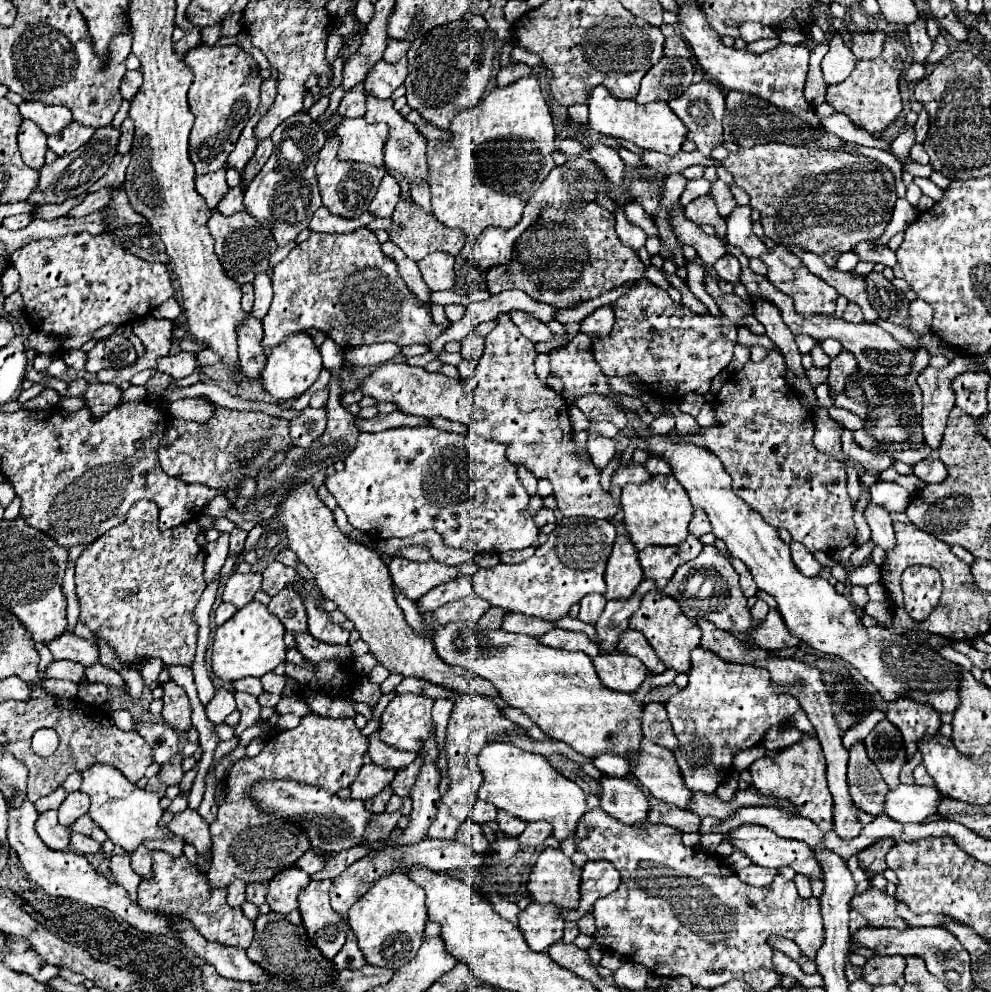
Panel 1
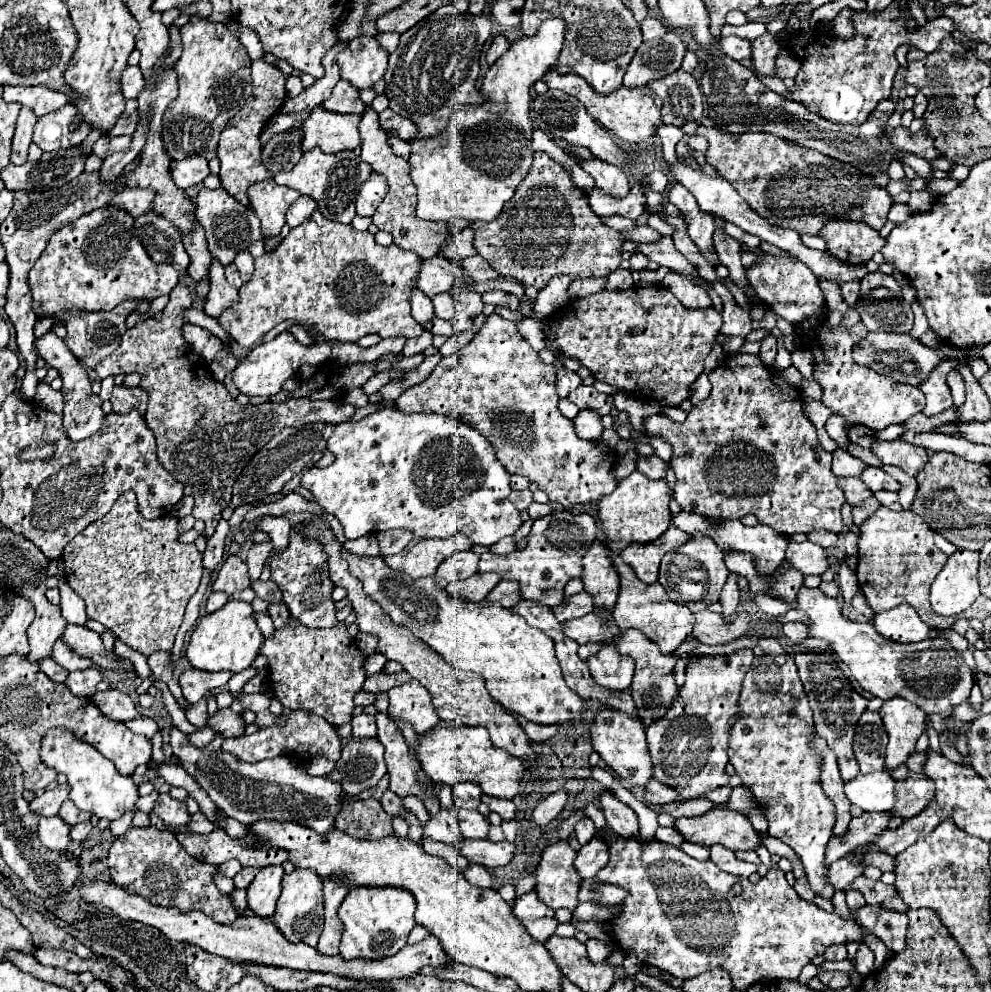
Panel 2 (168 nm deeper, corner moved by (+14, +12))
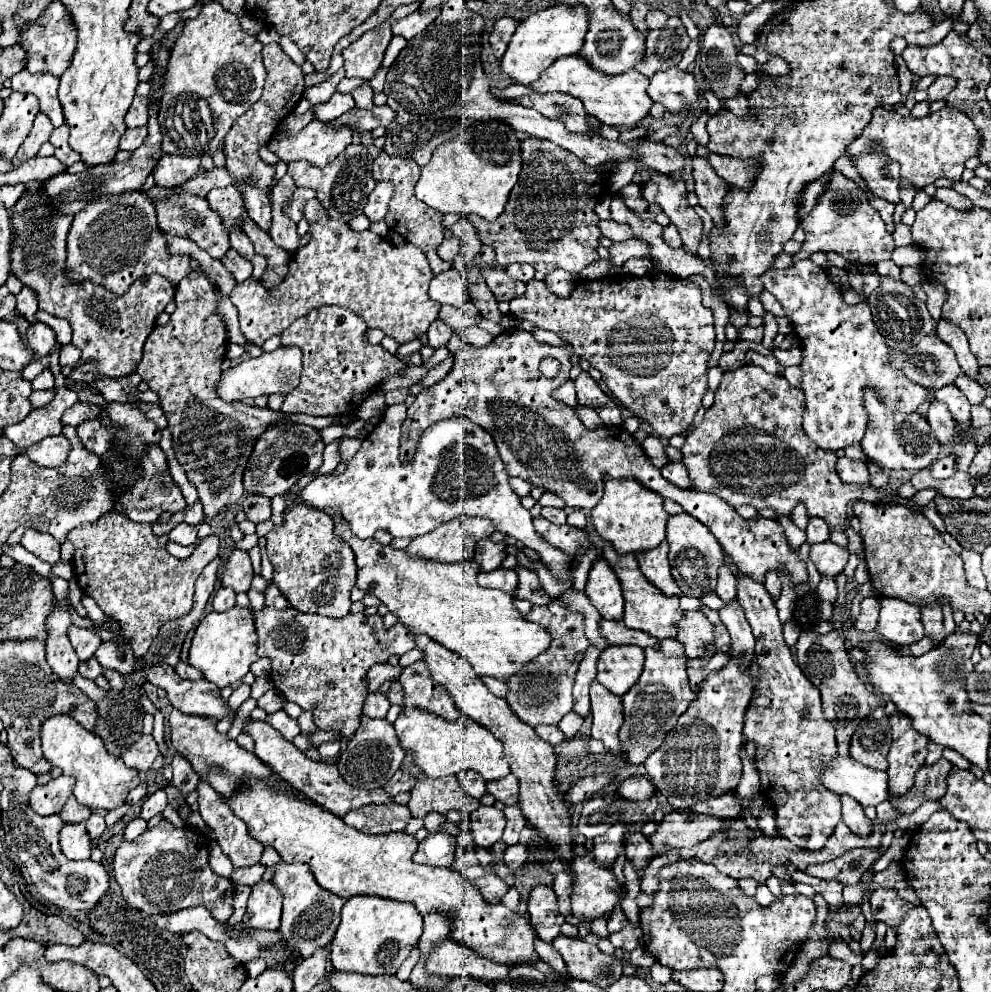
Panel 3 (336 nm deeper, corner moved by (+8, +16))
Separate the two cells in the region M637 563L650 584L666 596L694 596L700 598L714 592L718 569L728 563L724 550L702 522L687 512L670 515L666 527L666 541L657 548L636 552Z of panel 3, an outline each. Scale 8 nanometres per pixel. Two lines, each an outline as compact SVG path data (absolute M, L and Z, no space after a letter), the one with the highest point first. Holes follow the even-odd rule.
M687 512L670 515L666 527L666 542L669 546L668 562L673 579L685 596L700 598L714 592L718 569L728 563L724 550L702 522Z
M666 541L657 548L644 552L636 552L637 563L643 576L650 584L661 590L666 596L682 596L681 590L673 579L671 567L668 562L669 546Z

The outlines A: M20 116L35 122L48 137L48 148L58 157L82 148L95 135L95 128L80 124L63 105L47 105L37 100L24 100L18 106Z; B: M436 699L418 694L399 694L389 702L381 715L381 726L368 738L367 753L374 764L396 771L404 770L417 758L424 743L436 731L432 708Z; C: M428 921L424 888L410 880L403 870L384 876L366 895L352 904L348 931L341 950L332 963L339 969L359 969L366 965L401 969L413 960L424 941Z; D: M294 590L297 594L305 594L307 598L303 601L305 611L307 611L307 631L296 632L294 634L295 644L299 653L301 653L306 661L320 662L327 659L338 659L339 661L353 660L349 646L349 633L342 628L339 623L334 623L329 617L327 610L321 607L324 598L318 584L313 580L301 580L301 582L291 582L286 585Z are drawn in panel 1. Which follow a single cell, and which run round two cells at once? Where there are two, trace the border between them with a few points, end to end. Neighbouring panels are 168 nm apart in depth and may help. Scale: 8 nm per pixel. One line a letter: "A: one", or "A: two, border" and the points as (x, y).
A: two, border (74, 119), (58, 132), (52, 133), (48, 137)
B: two, border (380, 729), (379, 736), (387, 743), (394, 747), (417, 752)
C: two, border (348, 927), (354, 933), (358, 948), (366, 964)
D: two, border (307, 631), (316, 639), (331, 644), (348, 645)

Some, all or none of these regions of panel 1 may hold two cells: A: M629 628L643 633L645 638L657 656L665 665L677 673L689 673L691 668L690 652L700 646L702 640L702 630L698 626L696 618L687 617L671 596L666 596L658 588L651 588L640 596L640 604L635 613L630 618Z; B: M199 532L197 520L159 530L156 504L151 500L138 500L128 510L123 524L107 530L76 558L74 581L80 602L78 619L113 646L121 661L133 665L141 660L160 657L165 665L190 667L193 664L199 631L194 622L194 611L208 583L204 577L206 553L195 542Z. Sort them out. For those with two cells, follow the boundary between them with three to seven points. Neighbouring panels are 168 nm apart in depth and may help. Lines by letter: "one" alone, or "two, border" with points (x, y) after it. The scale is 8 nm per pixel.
A: one
B: one

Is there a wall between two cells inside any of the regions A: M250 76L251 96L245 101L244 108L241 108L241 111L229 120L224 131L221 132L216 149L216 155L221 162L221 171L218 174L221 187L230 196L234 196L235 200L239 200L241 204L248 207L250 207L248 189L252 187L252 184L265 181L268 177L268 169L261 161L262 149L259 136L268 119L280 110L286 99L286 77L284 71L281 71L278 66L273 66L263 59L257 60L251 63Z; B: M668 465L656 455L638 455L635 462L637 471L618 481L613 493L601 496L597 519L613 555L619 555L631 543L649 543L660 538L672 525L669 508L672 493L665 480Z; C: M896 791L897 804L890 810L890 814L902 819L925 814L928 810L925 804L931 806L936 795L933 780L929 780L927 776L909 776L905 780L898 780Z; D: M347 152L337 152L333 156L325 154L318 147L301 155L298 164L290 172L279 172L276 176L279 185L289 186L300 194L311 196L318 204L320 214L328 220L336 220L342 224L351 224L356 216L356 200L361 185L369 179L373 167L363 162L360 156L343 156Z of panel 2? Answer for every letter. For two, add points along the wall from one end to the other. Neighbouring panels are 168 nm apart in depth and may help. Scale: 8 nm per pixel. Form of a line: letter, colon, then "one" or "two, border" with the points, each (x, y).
A: one
B: two, border (637, 471), (652, 479), (664, 477)
C: one
D: one

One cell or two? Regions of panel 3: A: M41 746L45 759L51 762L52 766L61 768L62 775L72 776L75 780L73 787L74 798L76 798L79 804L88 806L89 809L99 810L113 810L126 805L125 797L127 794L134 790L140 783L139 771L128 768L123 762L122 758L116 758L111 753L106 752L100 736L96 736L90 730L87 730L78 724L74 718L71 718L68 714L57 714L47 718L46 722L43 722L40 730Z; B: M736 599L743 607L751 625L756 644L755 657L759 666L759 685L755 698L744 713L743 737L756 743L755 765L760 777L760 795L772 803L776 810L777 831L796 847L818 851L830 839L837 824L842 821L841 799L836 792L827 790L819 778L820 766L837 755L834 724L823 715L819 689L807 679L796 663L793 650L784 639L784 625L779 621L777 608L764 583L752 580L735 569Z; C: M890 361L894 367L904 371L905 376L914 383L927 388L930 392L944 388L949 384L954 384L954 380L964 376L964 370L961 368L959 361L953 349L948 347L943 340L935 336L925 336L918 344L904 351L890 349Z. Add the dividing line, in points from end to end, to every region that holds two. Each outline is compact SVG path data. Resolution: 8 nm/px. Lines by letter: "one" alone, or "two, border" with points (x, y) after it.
A: one
B: one
C: one

